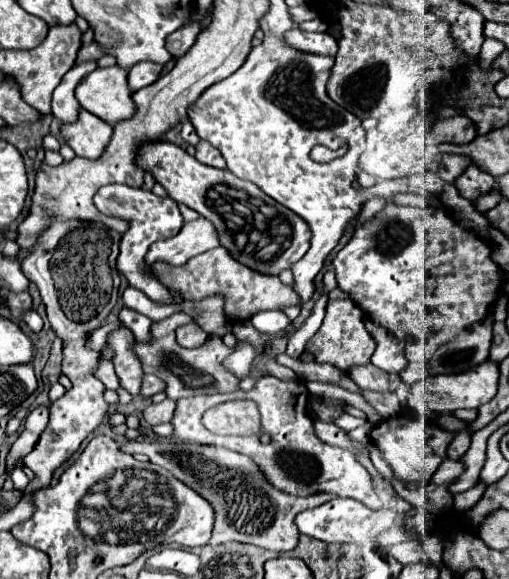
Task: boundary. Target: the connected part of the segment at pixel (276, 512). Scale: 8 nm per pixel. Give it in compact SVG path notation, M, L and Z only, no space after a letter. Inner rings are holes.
M145 440L145 442L125 442L121 446L127 454L143 452L153 464L169 470L177 480L191 486L199 496L203 496L215 510L215 522L211 532L211 546L223 542L247 542L273 552L285 552L297 546L299 530L293 522L295 514L307 508L323 504L323 498L333 498L335 494L319 492L309 498L295 498L275 490L267 482L263 470L257 468L255 460L239 452L227 450L223 446L201 446L201 444L175 444L169 440Z

